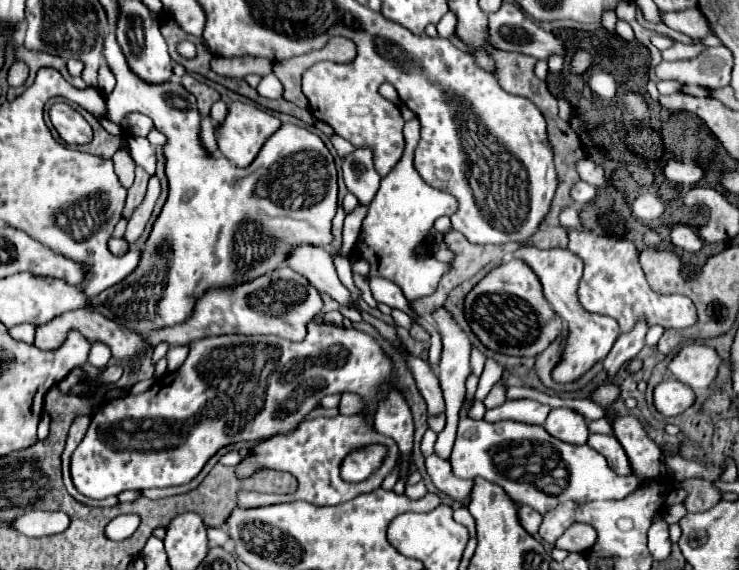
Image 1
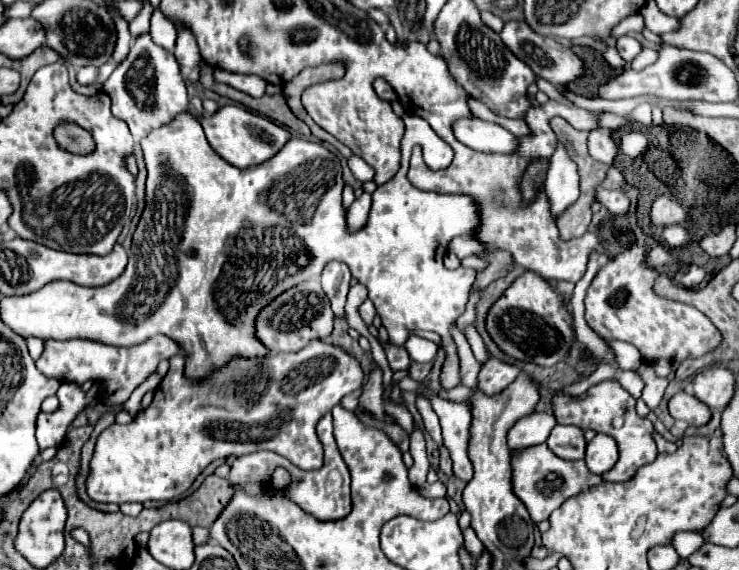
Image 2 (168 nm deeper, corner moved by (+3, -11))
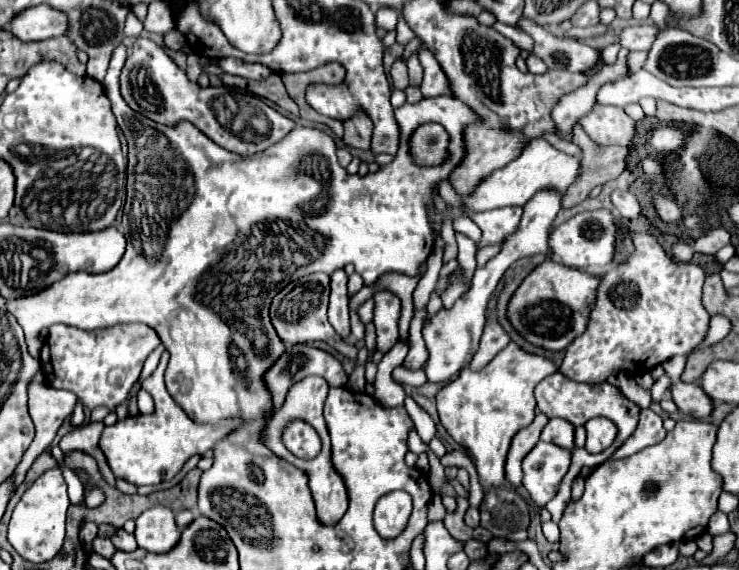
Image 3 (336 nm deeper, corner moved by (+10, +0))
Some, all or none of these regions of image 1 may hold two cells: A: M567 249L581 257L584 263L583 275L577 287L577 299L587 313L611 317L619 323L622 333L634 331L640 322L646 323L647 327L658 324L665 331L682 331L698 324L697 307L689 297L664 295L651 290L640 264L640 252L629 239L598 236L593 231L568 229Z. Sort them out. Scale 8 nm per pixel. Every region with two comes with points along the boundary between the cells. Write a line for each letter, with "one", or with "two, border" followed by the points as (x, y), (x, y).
A: one

